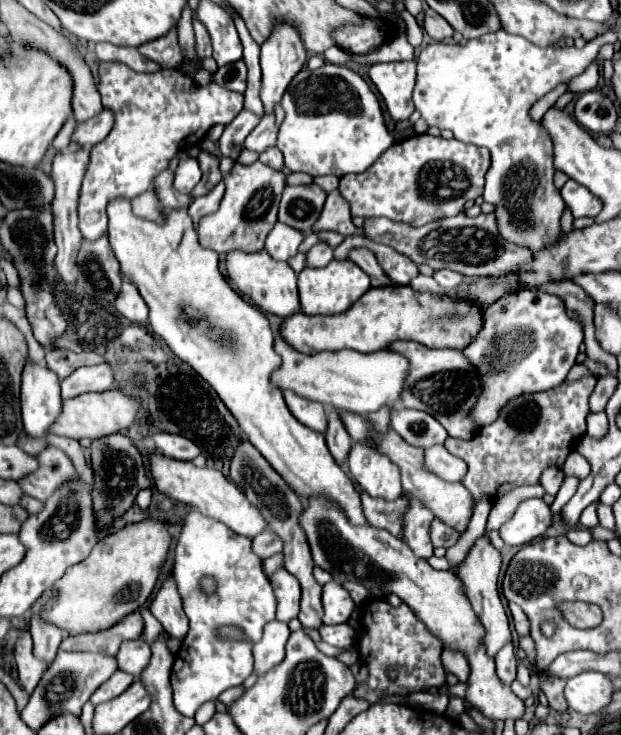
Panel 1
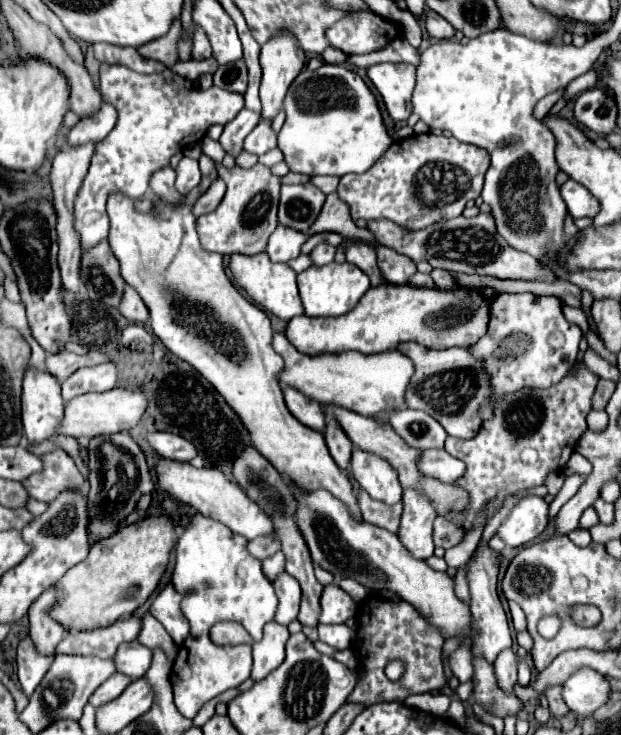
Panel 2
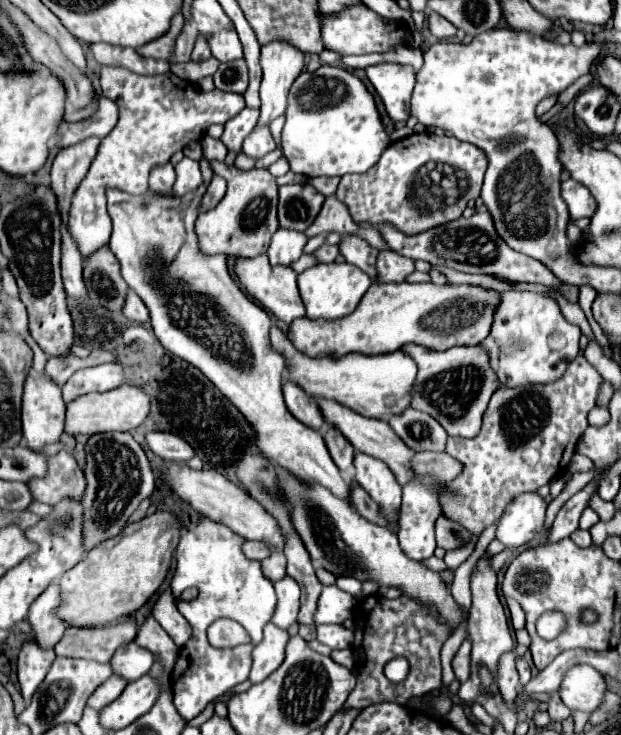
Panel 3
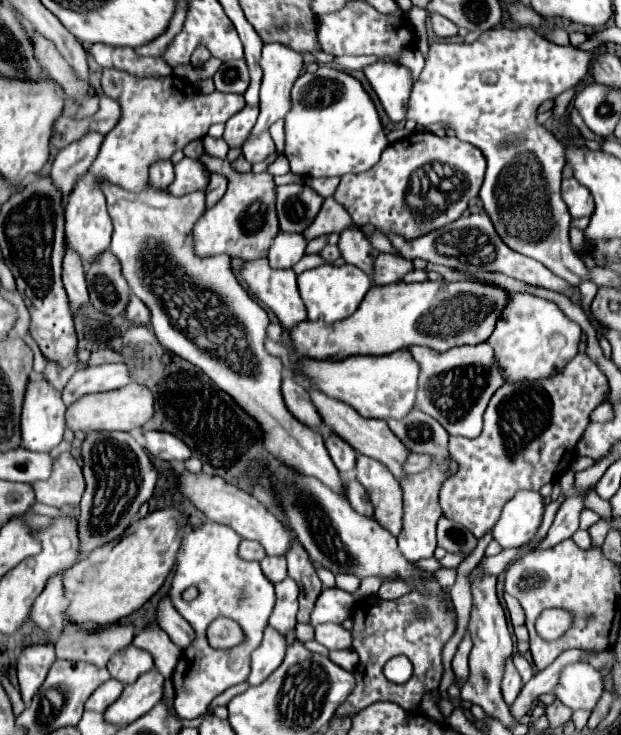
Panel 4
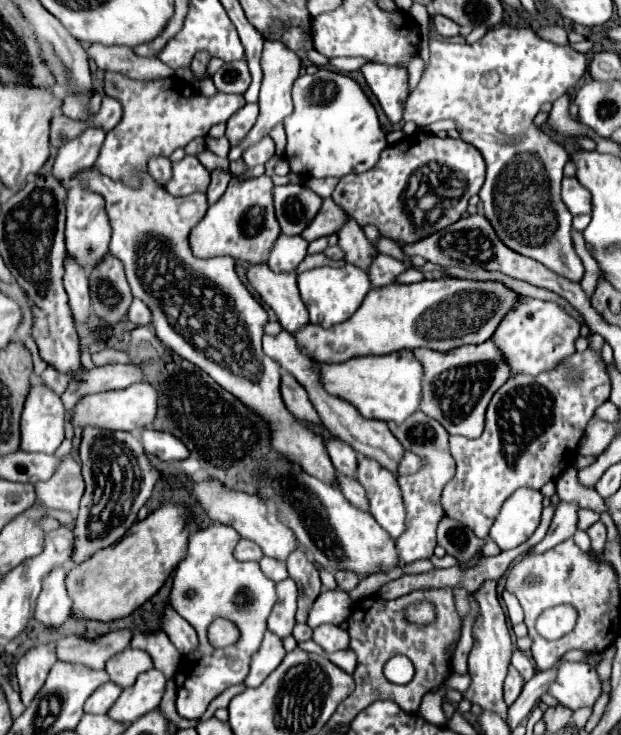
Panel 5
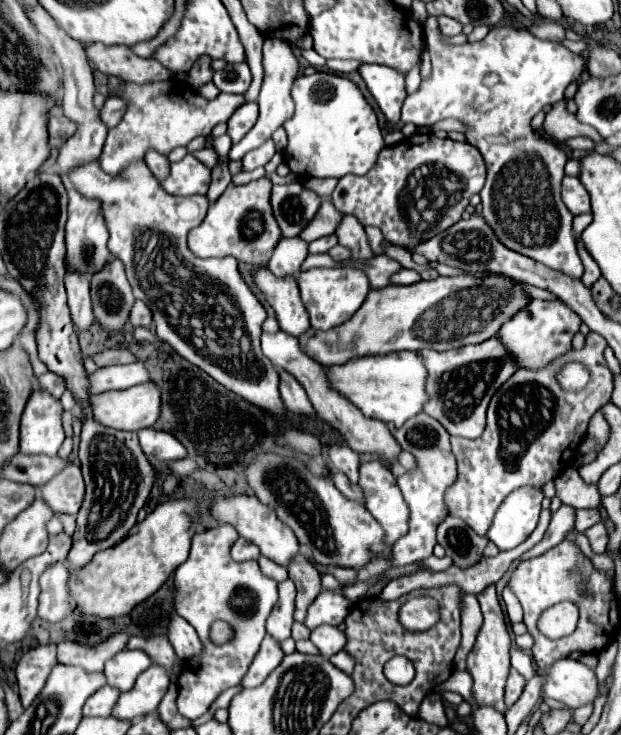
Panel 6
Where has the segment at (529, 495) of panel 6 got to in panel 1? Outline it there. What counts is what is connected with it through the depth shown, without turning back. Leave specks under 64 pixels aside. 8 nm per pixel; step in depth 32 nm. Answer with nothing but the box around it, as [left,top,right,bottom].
[500,498,550,546]

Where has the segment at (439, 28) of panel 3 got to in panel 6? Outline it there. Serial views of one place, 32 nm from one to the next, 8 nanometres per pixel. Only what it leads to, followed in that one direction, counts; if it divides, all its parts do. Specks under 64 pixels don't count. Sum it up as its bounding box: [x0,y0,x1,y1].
[438,16,462,38]

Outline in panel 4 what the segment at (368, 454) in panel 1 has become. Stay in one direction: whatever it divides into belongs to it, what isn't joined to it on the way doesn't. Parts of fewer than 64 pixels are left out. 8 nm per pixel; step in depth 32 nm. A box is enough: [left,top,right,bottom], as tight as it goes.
[356,456,402,536]

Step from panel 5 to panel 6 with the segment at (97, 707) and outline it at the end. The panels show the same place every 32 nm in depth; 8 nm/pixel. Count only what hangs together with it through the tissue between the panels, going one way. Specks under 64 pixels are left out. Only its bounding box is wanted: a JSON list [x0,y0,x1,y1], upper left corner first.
[82,686,120,718]

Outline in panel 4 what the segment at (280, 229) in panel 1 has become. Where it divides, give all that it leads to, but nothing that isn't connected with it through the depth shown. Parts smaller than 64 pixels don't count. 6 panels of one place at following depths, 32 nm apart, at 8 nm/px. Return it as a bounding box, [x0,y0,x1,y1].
[268,232,306,270]

